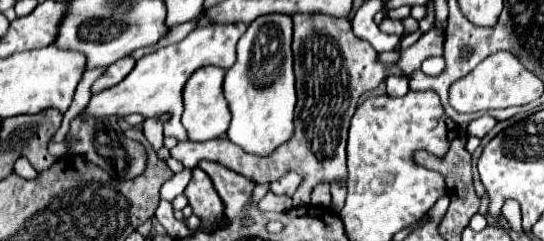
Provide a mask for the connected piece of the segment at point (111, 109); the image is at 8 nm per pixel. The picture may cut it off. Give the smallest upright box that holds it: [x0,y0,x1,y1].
[84,23,246,141]

